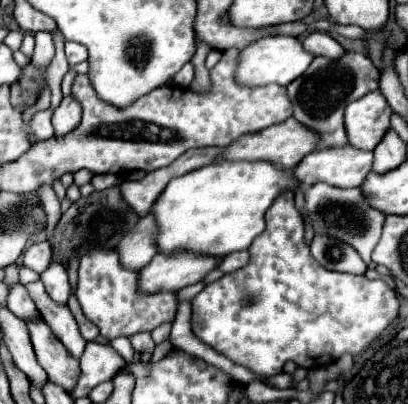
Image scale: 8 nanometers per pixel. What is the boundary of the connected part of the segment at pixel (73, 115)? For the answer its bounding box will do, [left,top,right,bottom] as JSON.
[53,96,81,138]

